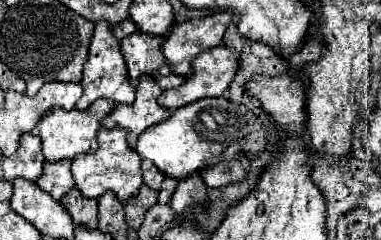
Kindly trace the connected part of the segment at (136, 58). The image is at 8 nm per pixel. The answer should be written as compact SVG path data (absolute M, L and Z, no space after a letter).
M134 32L134 36L128 36L120 42L122 56L128 66L130 84L136 88L142 74L148 74L152 78L162 76L164 68L164 56L160 52L162 36L150 36L144 32Z

